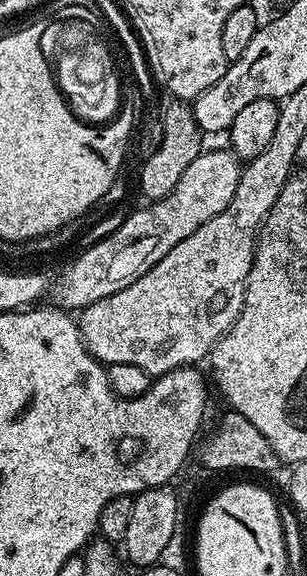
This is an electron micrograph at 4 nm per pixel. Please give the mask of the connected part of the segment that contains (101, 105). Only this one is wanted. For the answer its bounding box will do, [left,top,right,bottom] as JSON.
[53,25,120,125]

